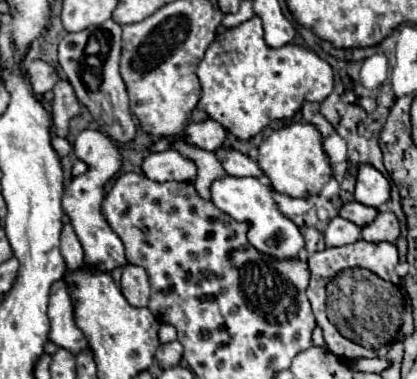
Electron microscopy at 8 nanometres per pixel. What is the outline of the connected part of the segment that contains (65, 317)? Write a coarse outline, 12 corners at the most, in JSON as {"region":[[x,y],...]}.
{"region":[[64,280],[52,284],[50,340],[78,354],[88,346]]}

